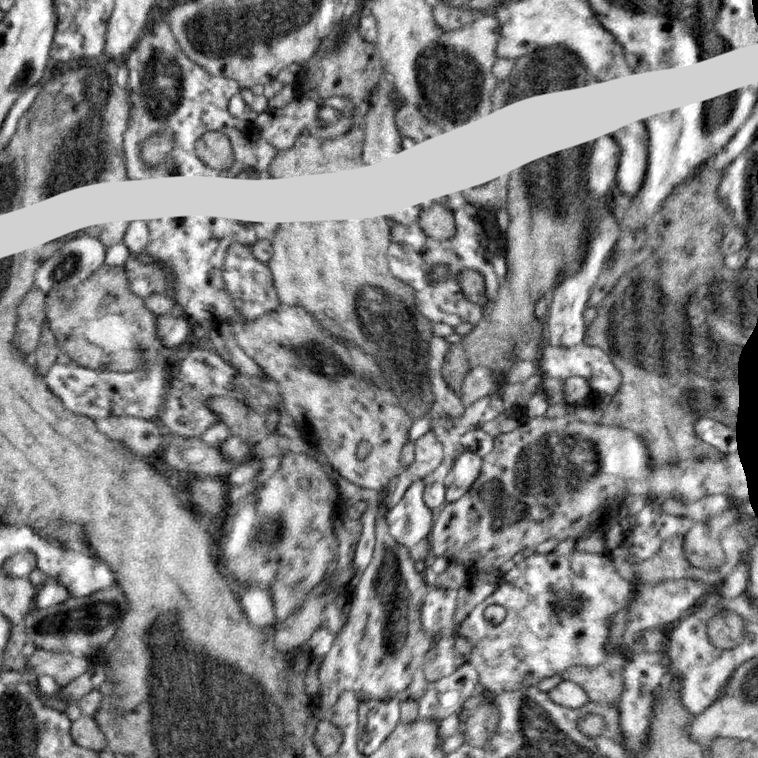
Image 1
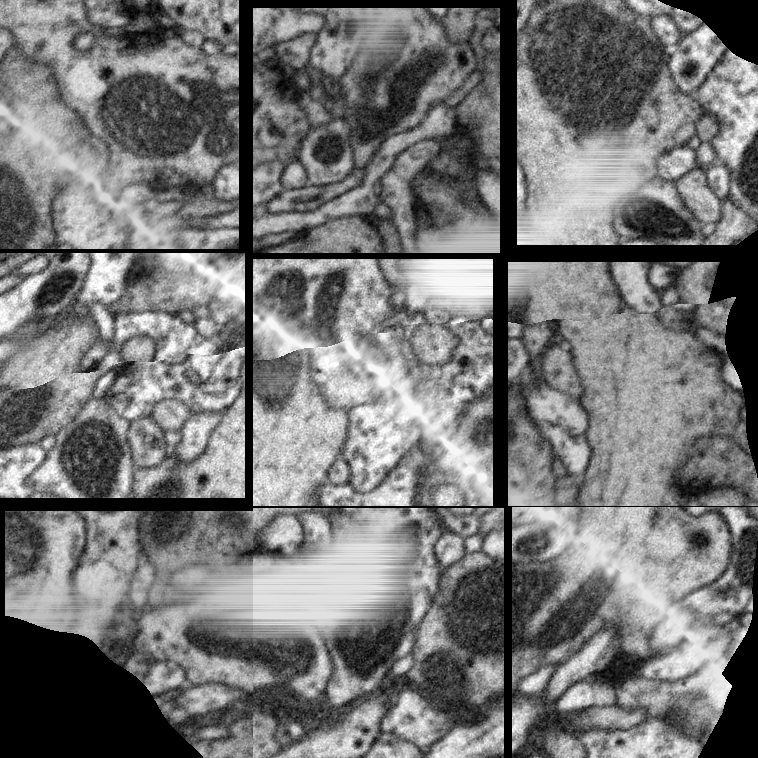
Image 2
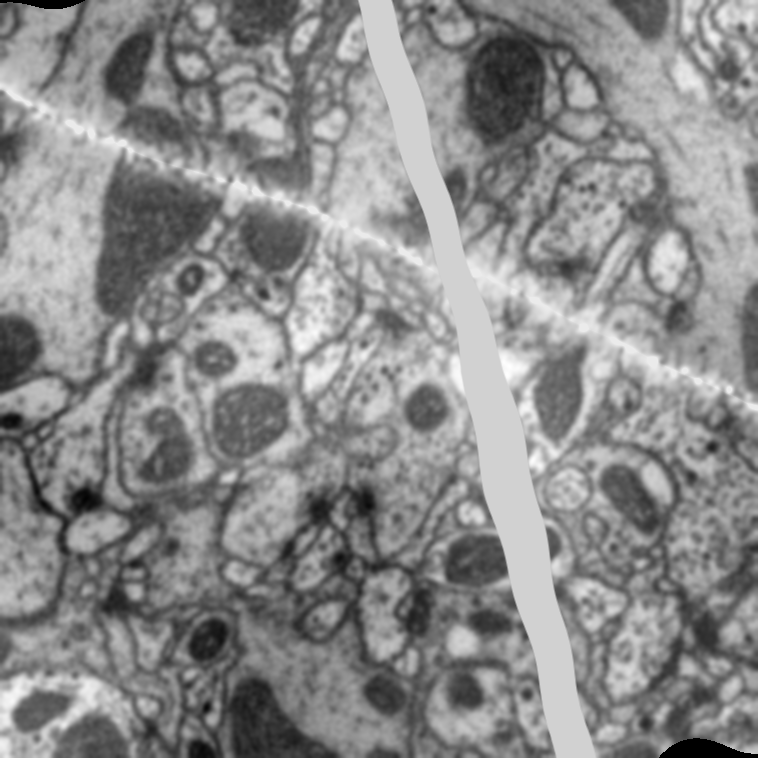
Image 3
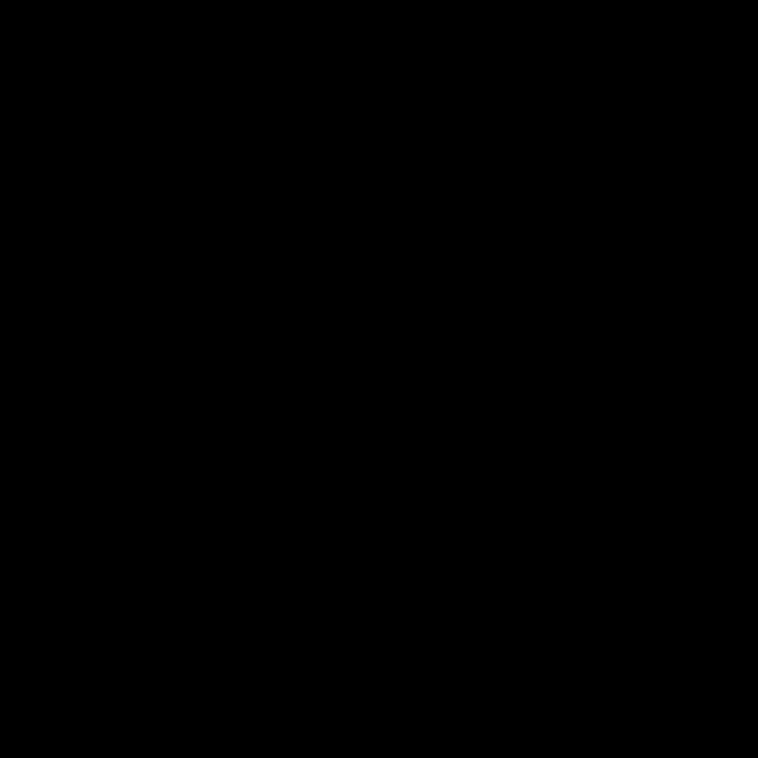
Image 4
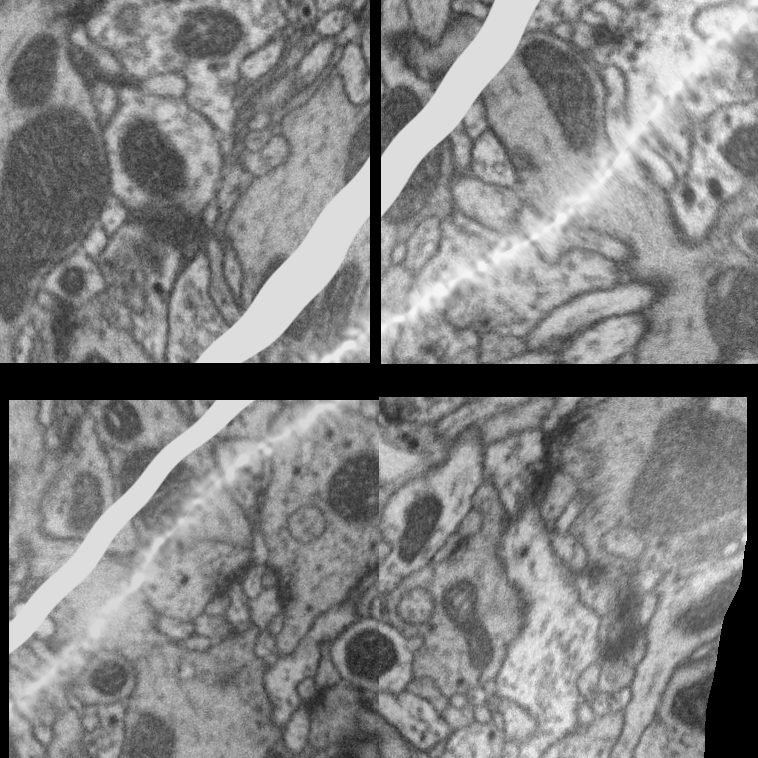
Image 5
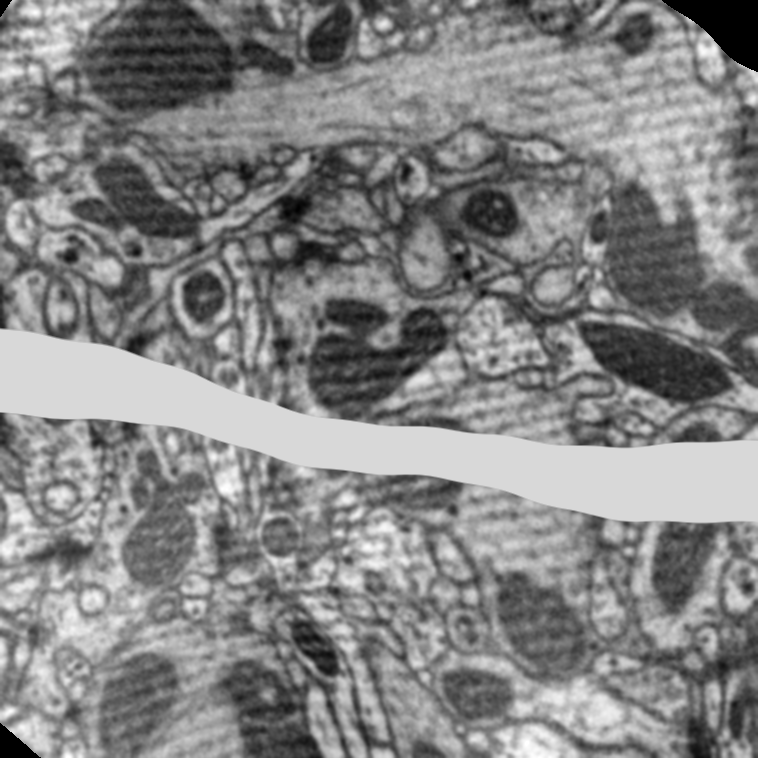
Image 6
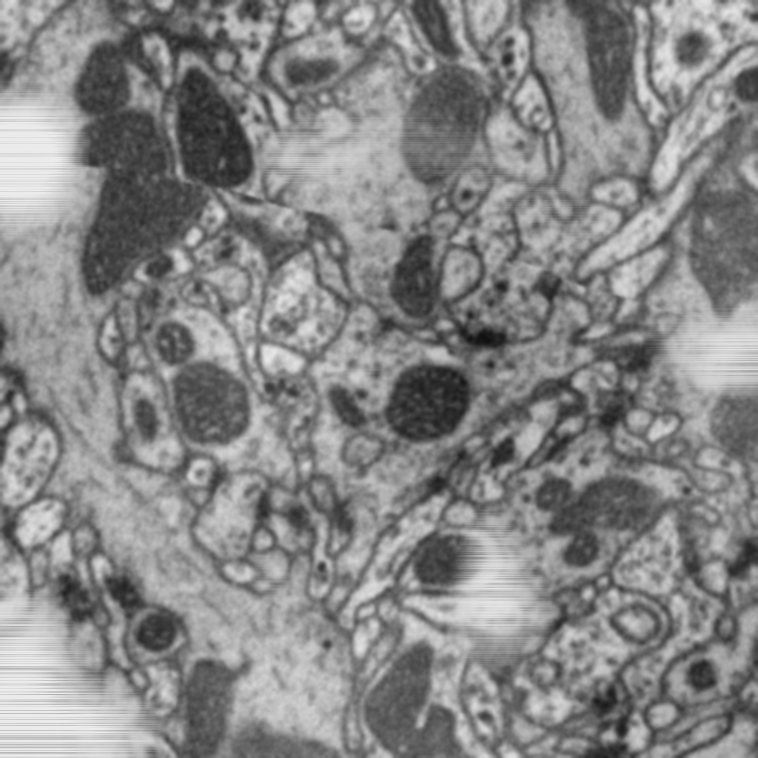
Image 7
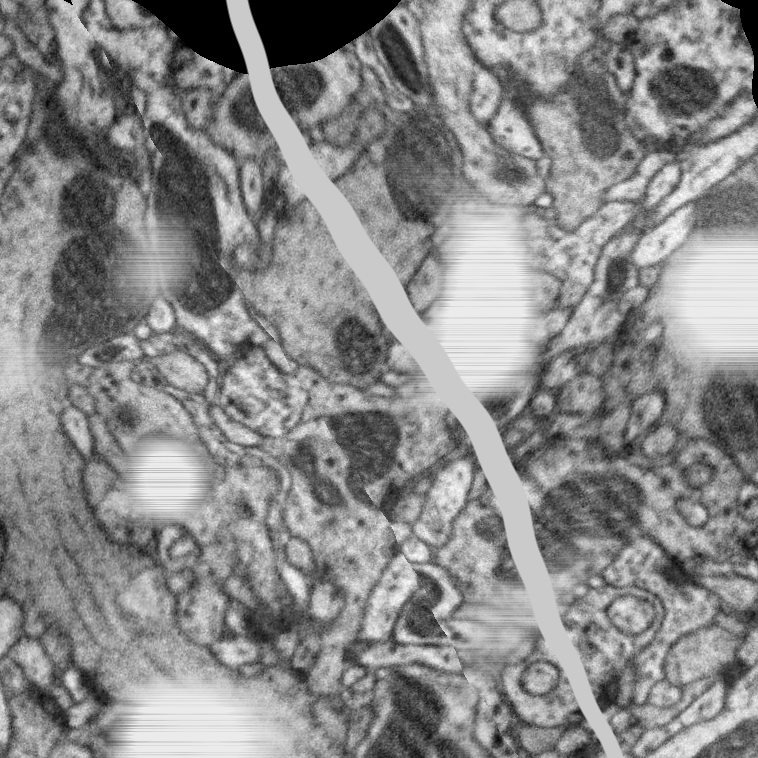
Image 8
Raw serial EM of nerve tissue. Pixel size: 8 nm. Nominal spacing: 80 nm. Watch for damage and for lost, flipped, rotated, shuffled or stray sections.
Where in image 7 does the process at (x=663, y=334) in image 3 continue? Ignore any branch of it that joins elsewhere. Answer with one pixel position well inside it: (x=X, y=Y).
(x=424, y=397)

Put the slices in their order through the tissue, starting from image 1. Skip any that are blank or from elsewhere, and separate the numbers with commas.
1, 2, 6, 8, 7, 5, 3

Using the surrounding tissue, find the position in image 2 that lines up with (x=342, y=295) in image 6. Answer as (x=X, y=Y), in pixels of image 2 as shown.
(x=349, y=279)

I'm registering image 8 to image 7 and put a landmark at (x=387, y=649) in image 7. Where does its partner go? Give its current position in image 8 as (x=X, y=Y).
(x=388, y=706)

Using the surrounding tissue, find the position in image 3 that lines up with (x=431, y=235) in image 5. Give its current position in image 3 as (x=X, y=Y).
(x=524, y=161)

